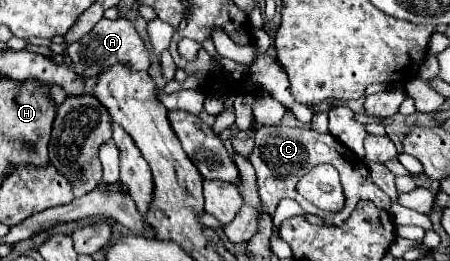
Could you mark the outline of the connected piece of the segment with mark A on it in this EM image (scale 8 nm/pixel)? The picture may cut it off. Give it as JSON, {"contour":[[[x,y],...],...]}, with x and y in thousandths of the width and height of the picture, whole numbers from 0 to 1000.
{"contour":[[[224,73],[189,142],[153,172],[149,211],[162,226],[162,264],[184,295],[216,295],[224,264],[238,264],[256,241],[282,241],[304,272],[327,272],[336,257],[336,195],[304,126],[300,96],[282,73]]]}

